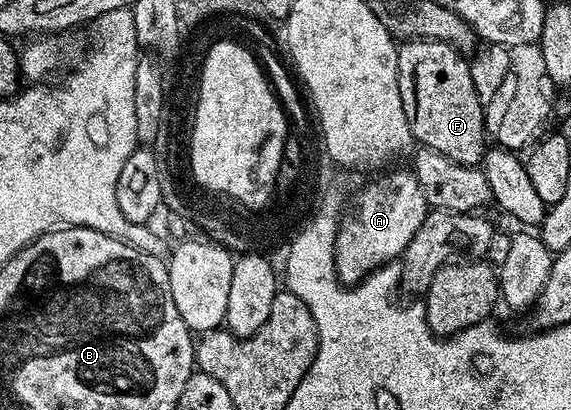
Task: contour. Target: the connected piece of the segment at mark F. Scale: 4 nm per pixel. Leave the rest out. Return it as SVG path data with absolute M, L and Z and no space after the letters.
M405 40L397 47L399 96L414 139L459 164L480 167L487 149L485 107L475 92L470 65L462 51L443 42Z

